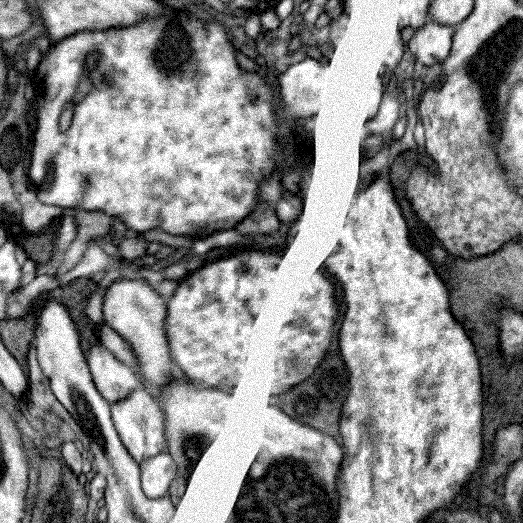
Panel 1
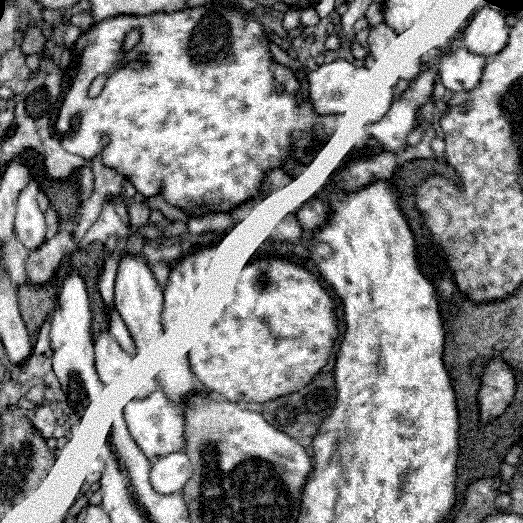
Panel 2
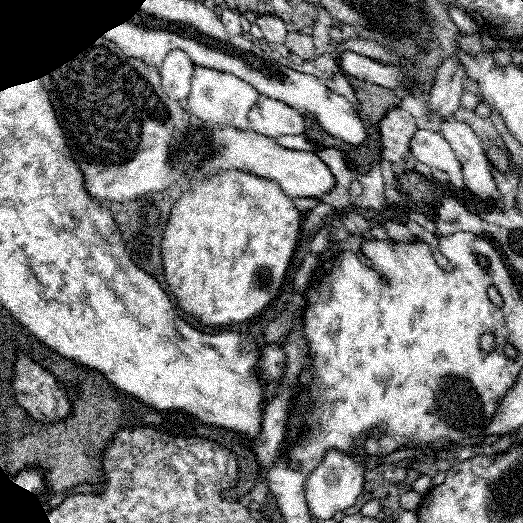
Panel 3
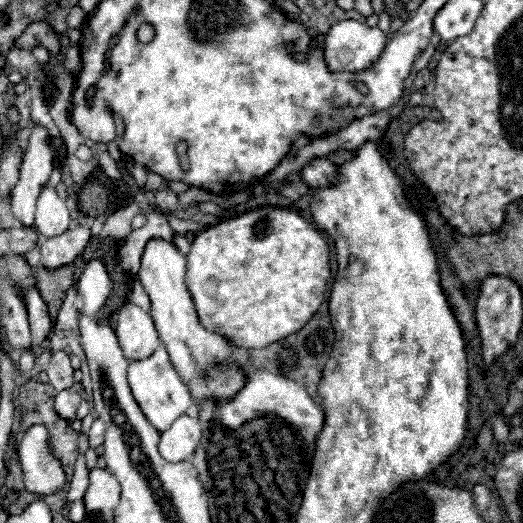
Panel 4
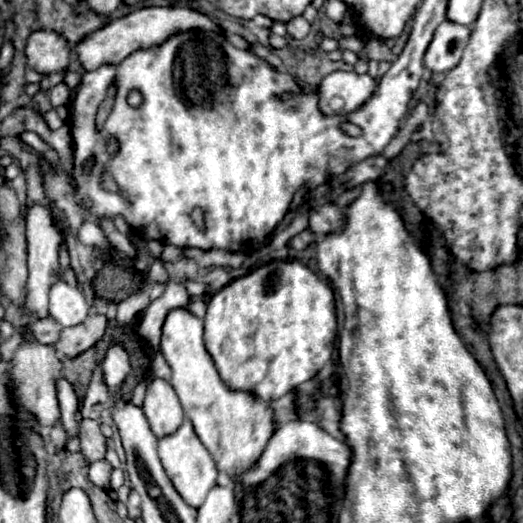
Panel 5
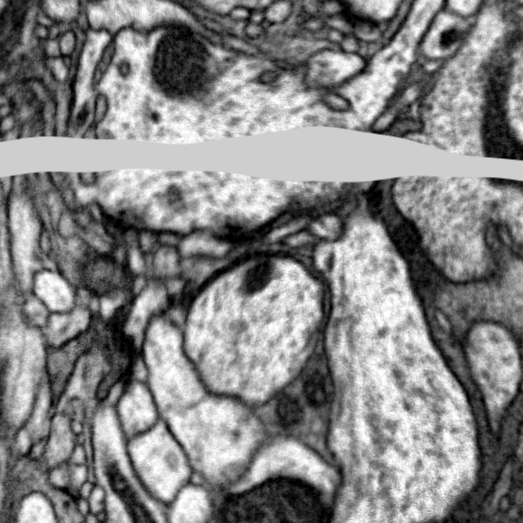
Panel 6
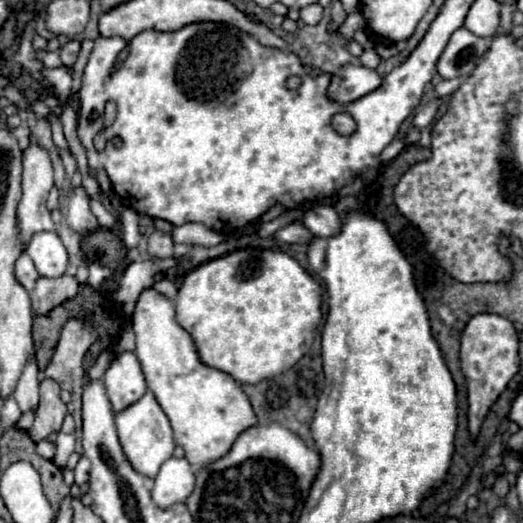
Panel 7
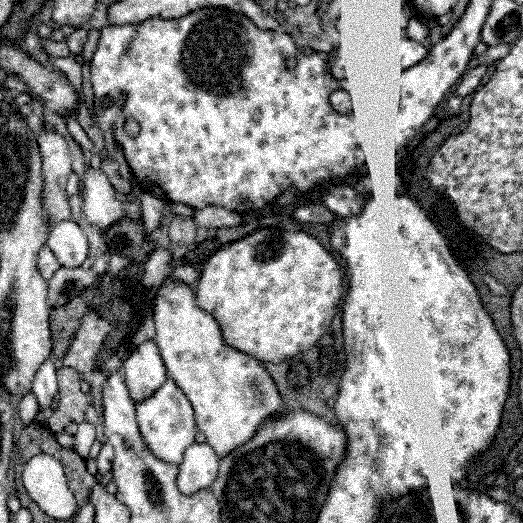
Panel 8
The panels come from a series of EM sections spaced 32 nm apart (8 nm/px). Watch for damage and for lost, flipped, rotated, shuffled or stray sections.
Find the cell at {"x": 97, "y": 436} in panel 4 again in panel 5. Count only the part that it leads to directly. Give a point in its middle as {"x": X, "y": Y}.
{"x": 134, "y": 506}

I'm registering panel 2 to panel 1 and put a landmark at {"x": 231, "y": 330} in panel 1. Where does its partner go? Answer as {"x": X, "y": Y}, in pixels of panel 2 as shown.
{"x": 250, "y": 348}

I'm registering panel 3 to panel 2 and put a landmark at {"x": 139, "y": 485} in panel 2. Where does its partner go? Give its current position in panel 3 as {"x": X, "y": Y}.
{"x": 190, "y": 42}

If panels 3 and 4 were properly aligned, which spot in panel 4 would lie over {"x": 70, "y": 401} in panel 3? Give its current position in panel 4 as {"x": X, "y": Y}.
{"x": 482, "y": 287}

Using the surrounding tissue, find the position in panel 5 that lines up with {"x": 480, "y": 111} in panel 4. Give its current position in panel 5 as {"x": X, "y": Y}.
{"x": 481, "y": 141}

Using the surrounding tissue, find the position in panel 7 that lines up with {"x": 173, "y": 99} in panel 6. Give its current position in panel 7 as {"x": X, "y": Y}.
{"x": 194, "y": 99}

